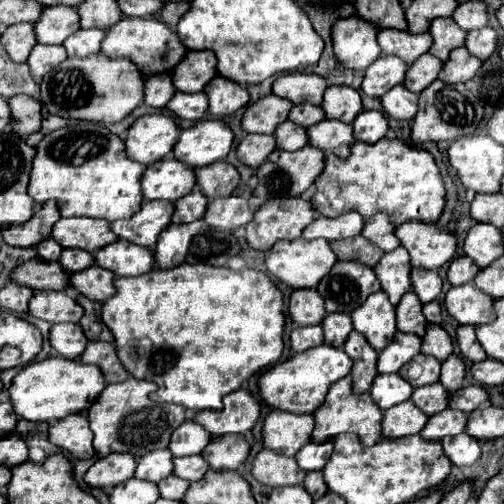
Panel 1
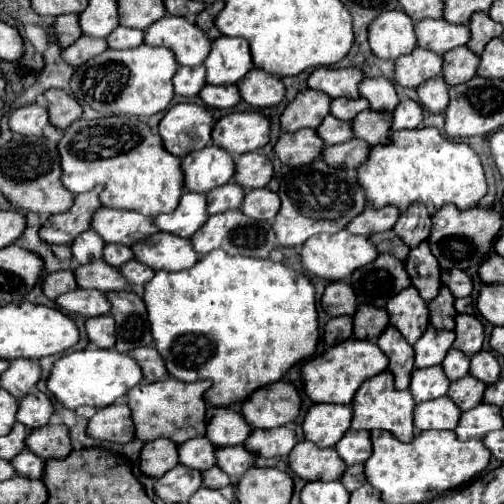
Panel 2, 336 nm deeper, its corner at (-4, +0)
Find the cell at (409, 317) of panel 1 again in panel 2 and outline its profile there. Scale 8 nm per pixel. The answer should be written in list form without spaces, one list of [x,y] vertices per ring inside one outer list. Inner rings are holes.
[[[441,286],[441,292],[439,296],[429,302],[429,322],[433,328],[443,328],[443,330],[453,330],[455,328],[455,308],[453,308],[453,294]]]

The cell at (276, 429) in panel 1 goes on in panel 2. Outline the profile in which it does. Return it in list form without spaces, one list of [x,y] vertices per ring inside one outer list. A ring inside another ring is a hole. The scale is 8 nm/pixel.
[[[313,404],[303,418],[303,434],[319,448],[329,448],[351,426],[351,406],[339,404]]]

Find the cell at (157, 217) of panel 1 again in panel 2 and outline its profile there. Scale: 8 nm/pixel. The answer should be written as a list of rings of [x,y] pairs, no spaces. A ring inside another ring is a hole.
[[[183,192],[179,206],[171,212],[171,214],[159,214],[153,222],[157,224],[157,228],[181,238],[191,238],[209,218],[207,214],[207,198],[205,194],[197,194],[197,192]]]

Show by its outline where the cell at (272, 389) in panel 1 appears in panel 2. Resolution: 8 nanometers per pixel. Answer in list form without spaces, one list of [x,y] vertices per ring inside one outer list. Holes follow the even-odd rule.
[[[355,336],[335,344],[317,358],[311,358],[301,366],[303,390],[311,402],[329,402],[329,404],[349,404],[355,390],[371,376],[377,376],[387,368],[387,356],[377,348],[377,344],[367,340],[357,340]]]

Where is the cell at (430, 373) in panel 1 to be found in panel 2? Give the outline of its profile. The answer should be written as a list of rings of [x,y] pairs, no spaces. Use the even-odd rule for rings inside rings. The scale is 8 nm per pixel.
[[[451,348],[445,356],[445,360],[441,362],[441,368],[445,370],[447,378],[453,382],[453,380],[459,380],[463,378],[467,372],[469,372],[469,366],[467,366],[467,356],[463,352],[457,352],[455,348]]]

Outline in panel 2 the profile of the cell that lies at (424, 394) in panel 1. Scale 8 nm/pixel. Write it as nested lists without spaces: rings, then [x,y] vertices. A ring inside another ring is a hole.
[[[463,376],[461,380],[451,382],[447,396],[461,408],[461,410],[469,410],[475,408],[477,404],[481,404],[483,398],[483,390],[487,386],[479,380],[475,380],[473,376]]]

